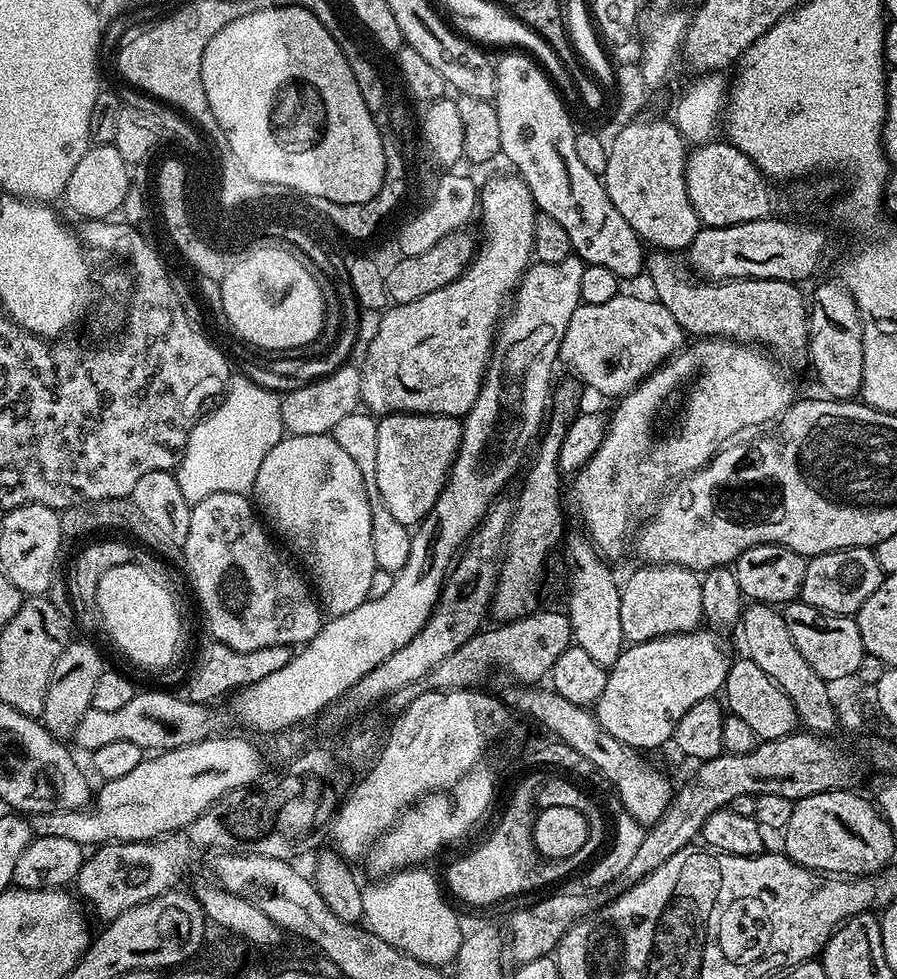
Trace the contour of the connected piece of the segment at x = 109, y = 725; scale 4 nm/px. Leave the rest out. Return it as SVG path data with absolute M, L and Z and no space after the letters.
M140 690L119 710L88 708L86 714L82 714L82 722L78 722L75 730L75 747L85 748L85 753L90 754L98 750L98 746L107 746L109 742L134 742L134 746L155 754L167 752L169 748L190 746L202 742L217 731L216 716L212 711L209 705L195 704L183 695Z

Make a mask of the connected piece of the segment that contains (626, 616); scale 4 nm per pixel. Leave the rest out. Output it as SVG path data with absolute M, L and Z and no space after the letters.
M650 564L632 572L620 589L622 634L625 641L641 644L659 636L695 632L704 620L701 577L677 564Z

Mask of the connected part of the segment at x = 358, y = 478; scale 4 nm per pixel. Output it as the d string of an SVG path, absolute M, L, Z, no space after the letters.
M285 435L278 446L262 458L251 495L267 527L281 541L284 539L292 547L293 554L304 563L303 571L314 589L319 607L329 617L350 614L350 610L358 610L362 602L369 600L374 592L372 579L378 576L374 545L370 539L370 493L366 486L362 486L362 473L358 471L358 466L354 466L350 454L344 453L342 446L338 446L331 435Z

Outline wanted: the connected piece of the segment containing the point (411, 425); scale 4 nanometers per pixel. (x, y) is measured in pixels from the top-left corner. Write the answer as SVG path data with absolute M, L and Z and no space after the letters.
M393 412L384 414L376 421L378 426L378 478L375 495L386 502L390 514L398 522L415 526L438 502L440 491L448 482L448 472L460 453L460 439L464 433L461 421L454 416L435 416L429 412Z

